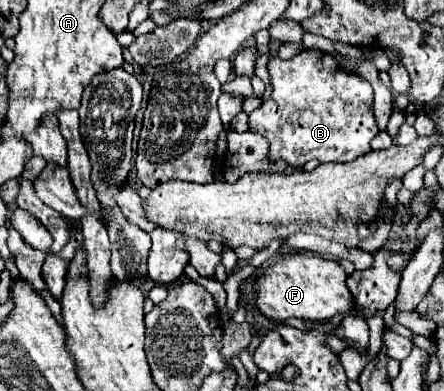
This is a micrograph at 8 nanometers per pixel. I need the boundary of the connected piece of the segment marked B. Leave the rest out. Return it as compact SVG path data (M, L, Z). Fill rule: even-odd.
M303 49L287 61L275 57L267 69L273 93L249 115L249 129L267 137L273 161L283 159L289 165L301 165L311 159L349 163L371 151L369 143L379 129L373 117L373 89L369 81L347 73L333 55L317 49Z

